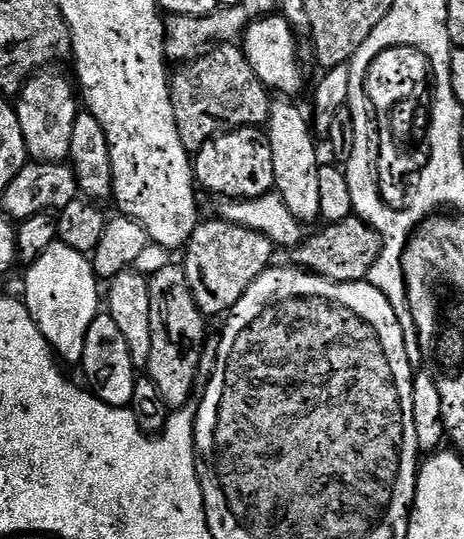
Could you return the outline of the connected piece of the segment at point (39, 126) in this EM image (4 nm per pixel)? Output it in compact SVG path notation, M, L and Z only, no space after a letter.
M39 71L27 80L22 92L17 94L16 108L20 119L20 131L24 131L27 154L34 161L62 163L70 155L72 127L76 124L80 112L80 101L71 78L69 81L62 73L50 72Z

